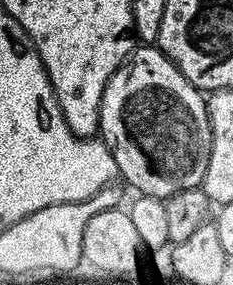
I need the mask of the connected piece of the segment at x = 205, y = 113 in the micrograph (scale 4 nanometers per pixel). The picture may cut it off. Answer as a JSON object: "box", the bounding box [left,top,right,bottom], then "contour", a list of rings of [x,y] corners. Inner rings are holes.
{"box":[99,45,211,201],"contour":[[[141,45],[134,50],[133,54],[122,63],[120,69],[113,74],[111,81],[103,89],[103,101],[101,102],[101,126],[99,128],[99,138],[107,145],[111,157],[115,157],[117,174],[128,186],[133,186],[137,193],[150,199],[160,199],[162,201],[170,199],[175,193],[183,193],[187,189],[201,187],[205,181],[207,165],[211,161],[211,121],[209,120],[209,105],[206,96],[197,90],[195,85],[183,77],[183,73],[173,64],[168,57],[156,45]]]}

